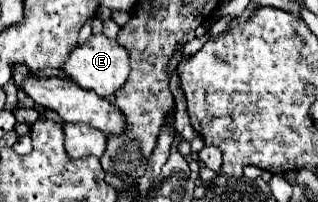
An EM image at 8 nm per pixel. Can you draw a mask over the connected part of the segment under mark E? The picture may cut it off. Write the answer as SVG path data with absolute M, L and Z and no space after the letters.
M103 33L101 35L91 35L85 45L77 45L63 69L69 73L69 77L79 87L83 87L87 91L93 91L93 93L97 93L101 97L113 95L127 81L129 71L131 71L129 57L127 57L125 49L117 41L107 39Z

